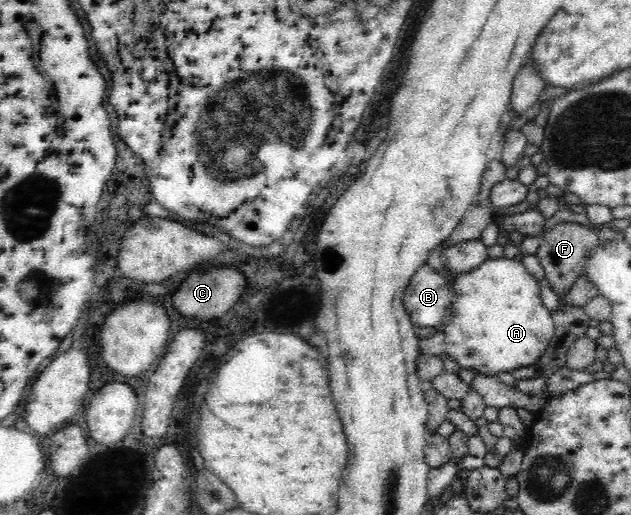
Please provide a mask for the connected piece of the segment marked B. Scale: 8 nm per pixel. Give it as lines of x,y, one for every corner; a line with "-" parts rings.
424,263
412,275
403,294
403,305
416,327
434,327
450,308
452,295
446,277

